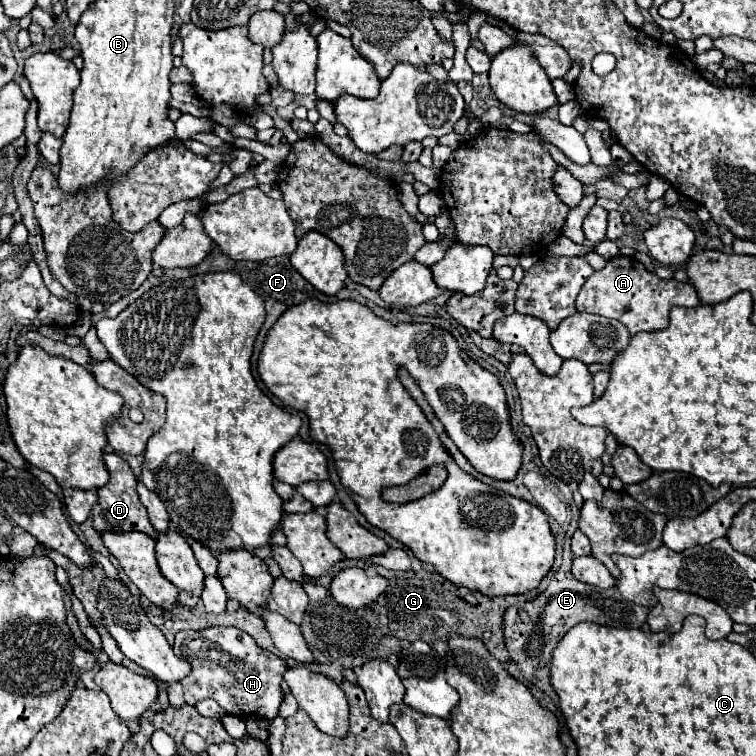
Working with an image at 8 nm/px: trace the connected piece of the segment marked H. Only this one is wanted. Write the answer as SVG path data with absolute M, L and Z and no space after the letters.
M236 627L178 631L174 653L186 659L192 667L190 675L180 681L184 687L184 701L188 705L196 705L196 701L200 699L214 699L230 715L264 719L276 717L282 703L280 683L286 671L286 661L258 647L248 633Z

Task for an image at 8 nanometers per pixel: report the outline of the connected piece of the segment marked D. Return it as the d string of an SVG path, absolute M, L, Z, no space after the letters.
M116 453L104 455L104 465L110 473L110 479L104 487L98 489L98 503L92 507L92 525L94 525L94 529L98 533L104 533L104 531L112 531L112 533L140 531L140 533L146 533L152 539L156 539L158 531L152 527L152 523L146 515L146 507L140 503L140 499L136 495L136 477L134 477L130 465Z

